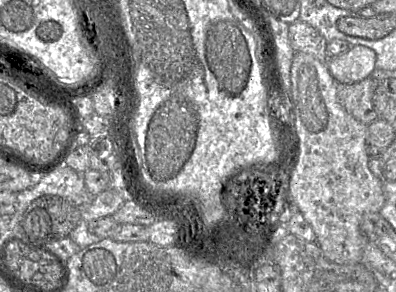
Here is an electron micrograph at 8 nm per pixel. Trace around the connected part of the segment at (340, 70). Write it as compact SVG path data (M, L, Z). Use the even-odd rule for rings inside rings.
M357 45L344 54L328 59L327 68L337 83L353 84L371 76L375 70L375 61L373 50Z

